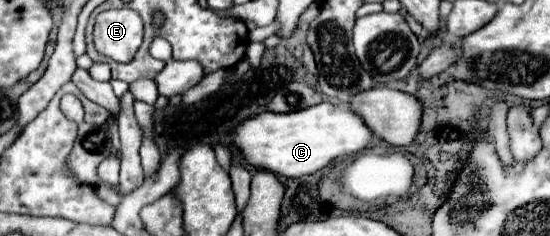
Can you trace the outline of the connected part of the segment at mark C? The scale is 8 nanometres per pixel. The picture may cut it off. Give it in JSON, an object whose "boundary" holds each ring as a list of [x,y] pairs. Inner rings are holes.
{"boundary":[[[319,103],[315,107],[293,113],[259,113],[233,131],[233,145],[243,157],[257,169],[267,169],[283,177],[311,175],[327,167],[331,161],[339,161],[357,155],[365,147],[373,145],[375,135],[367,129],[365,121],[349,107],[331,103]]]}

